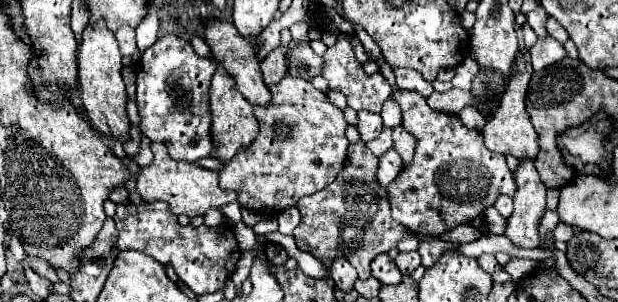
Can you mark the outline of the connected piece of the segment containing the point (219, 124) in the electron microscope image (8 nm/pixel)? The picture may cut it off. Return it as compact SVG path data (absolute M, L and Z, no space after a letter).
M217 66L217 72L211 80L211 100L209 100L209 110L211 110L211 136L213 136L213 158L217 158L221 164L227 164L239 148L245 148L251 144L251 140L257 136L257 120L253 116L251 104L237 92L233 78Z

